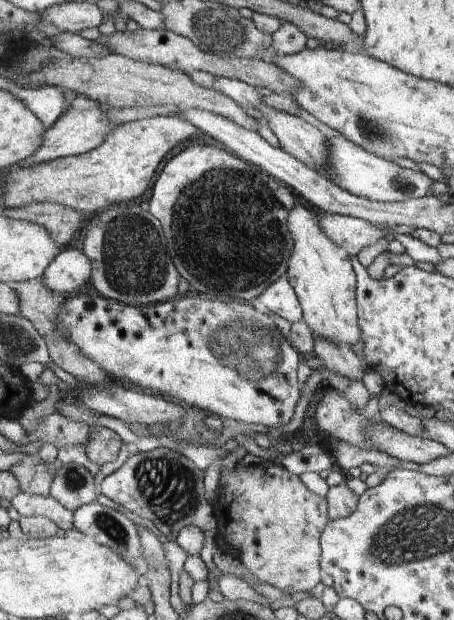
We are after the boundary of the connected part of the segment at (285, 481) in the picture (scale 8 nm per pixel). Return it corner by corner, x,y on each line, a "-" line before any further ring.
240,462
230,469
225,468
222,464
222,466
219,466
219,483
219,497
216,502
216,516
219,530
218,548
224,553
229,553
238,558
240,563
244,565
244,568
252,574
254,582
271,585
272,587
282,590
286,594
288,592
312,591
320,583
320,579
323,575
321,569
321,557
323,556
321,537
322,534
325,533
326,526
331,522
327,498
322,498
321,495
310,490
302,481
300,475
289,472
282,464
276,465
270,462
257,466
244,466
244,464

